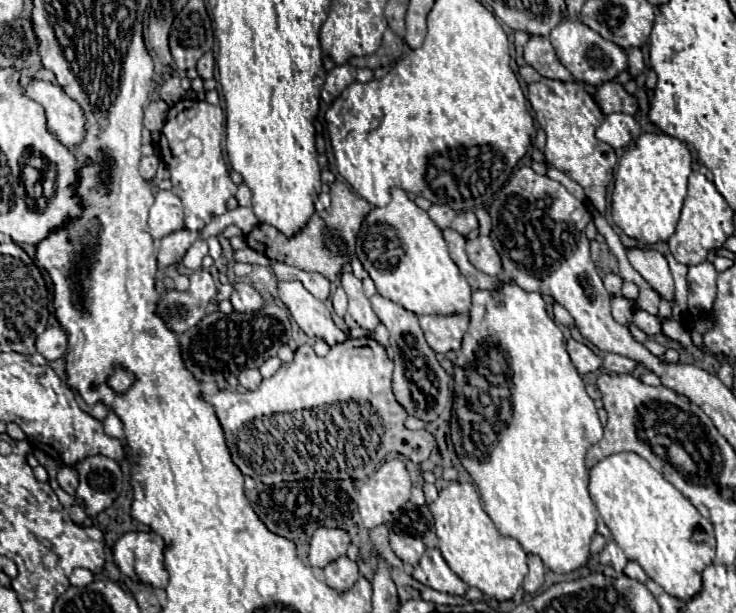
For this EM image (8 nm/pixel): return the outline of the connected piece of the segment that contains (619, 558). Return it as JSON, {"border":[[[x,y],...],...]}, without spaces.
{"border":[[[613,540],[603,548],[603,552],[599,554],[599,560],[601,560],[601,566],[611,566],[611,568],[615,568],[615,572],[623,572],[625,564],[627,564],[625,554]]]}

